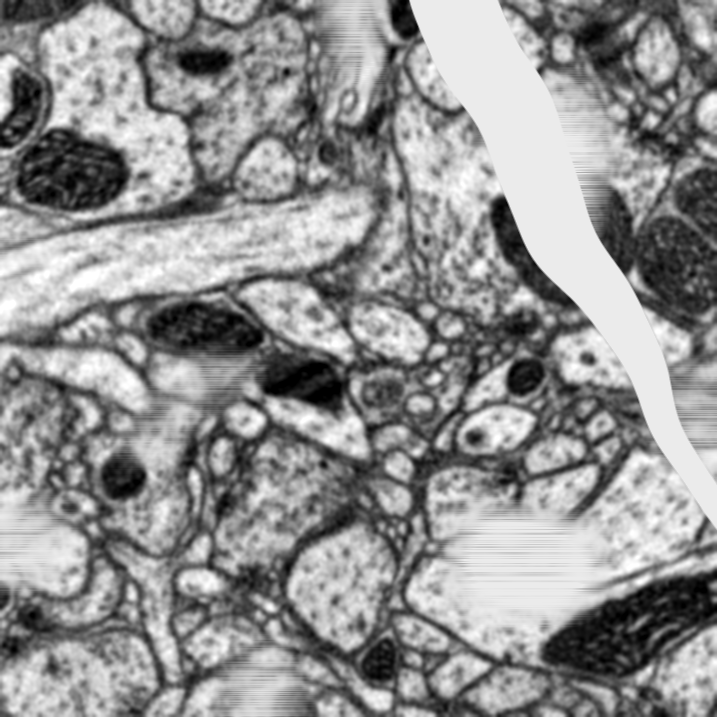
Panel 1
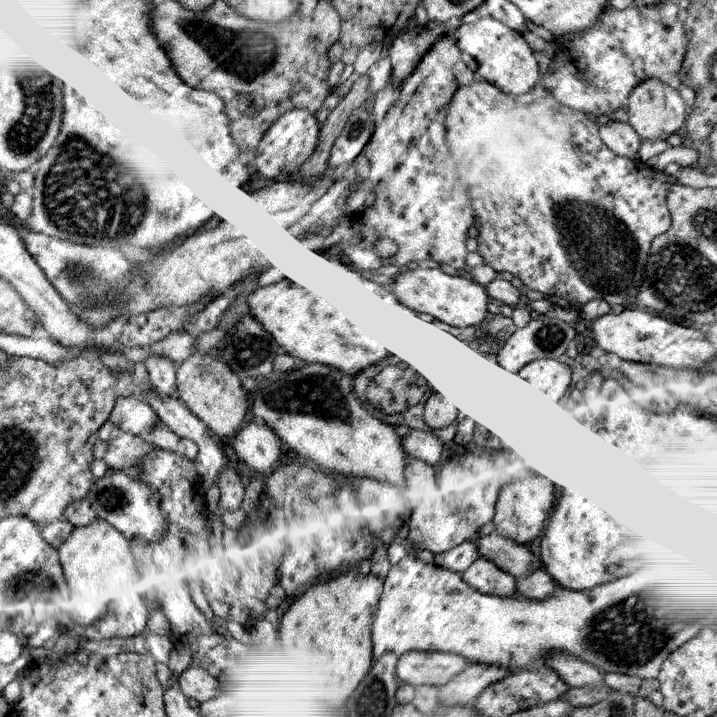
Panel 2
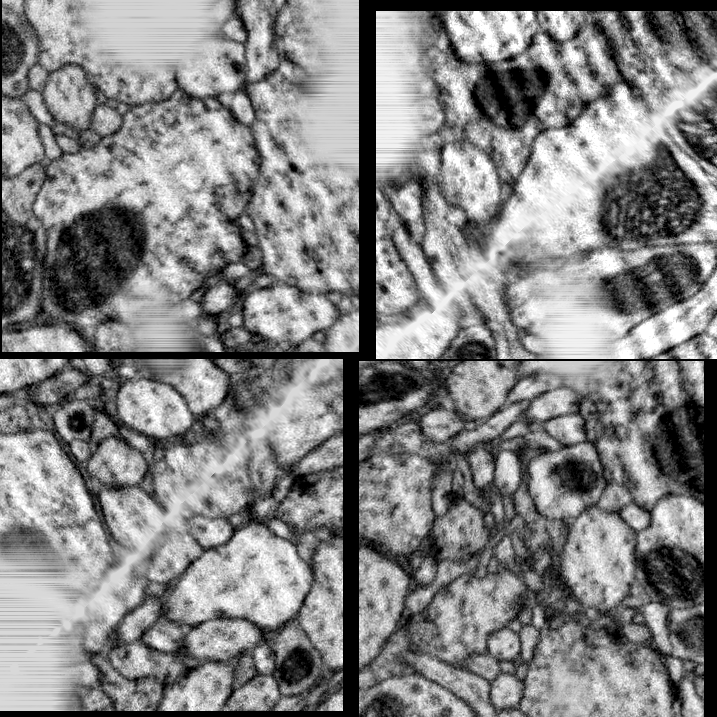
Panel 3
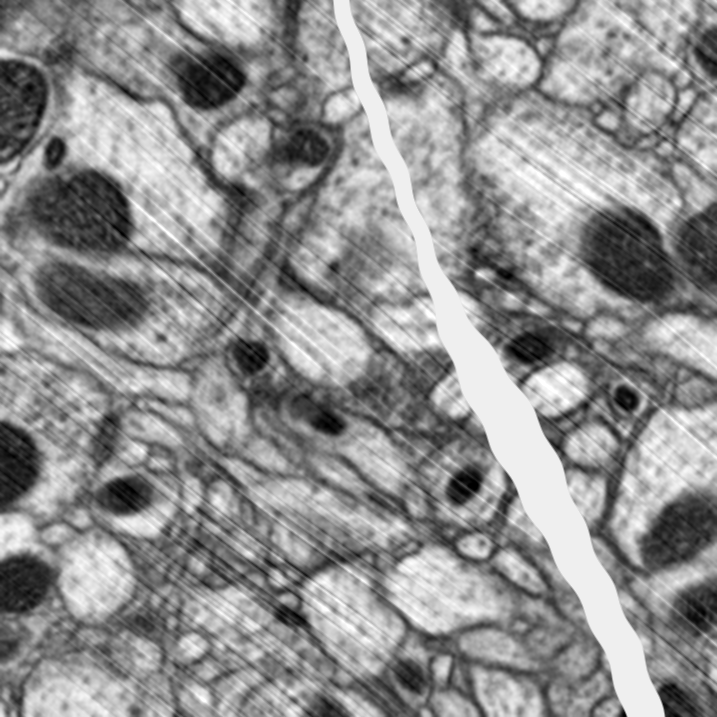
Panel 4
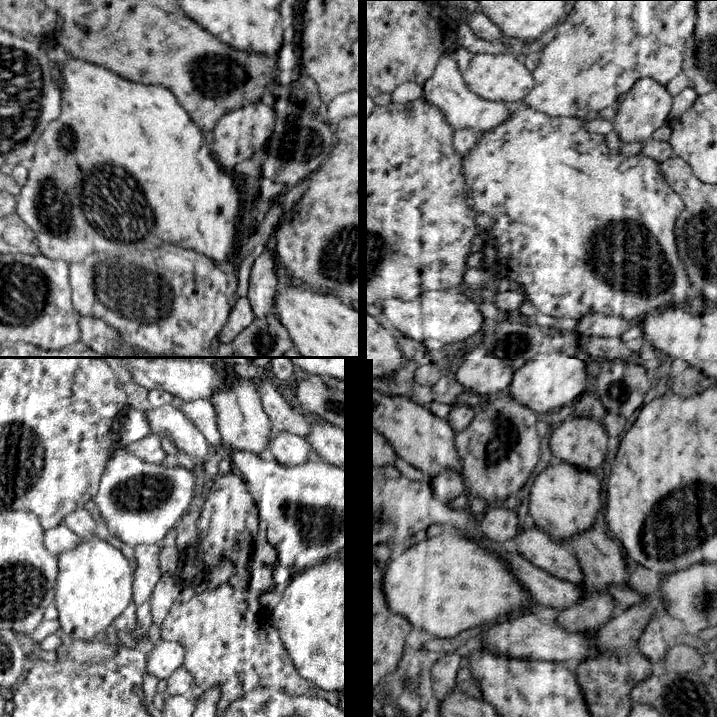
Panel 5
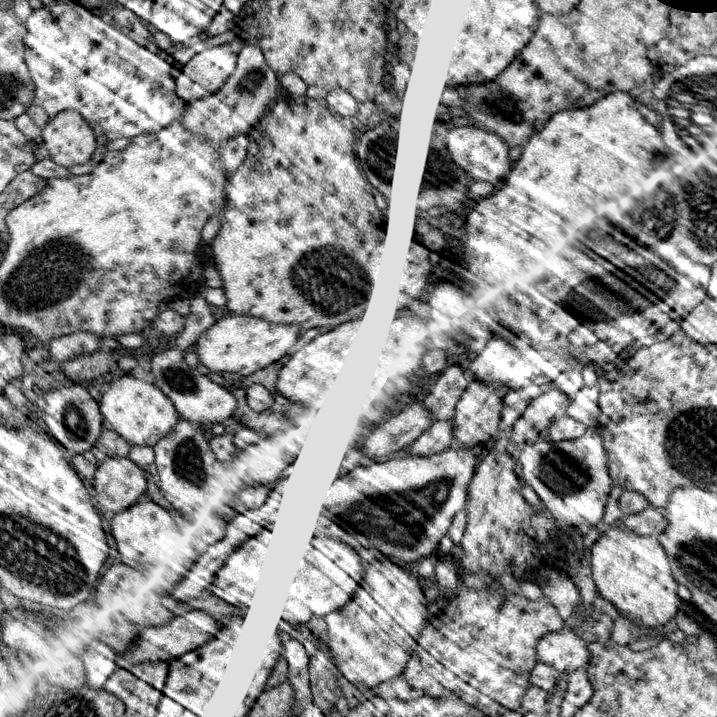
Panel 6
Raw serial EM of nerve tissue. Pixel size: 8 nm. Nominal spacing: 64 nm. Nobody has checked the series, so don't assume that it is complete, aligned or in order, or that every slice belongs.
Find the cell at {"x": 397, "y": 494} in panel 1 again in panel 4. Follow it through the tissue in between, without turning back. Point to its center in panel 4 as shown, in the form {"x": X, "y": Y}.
{"x": 338, "y": 475}

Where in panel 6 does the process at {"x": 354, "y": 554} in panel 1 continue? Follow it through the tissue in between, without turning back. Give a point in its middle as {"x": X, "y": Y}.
{"x": 372, "y": 639}

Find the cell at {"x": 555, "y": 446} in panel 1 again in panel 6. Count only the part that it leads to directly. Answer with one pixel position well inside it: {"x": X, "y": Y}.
{"x": 120, "y": 482}

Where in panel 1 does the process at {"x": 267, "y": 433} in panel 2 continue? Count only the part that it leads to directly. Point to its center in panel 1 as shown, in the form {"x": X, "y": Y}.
{"x": 240, "y": 418}

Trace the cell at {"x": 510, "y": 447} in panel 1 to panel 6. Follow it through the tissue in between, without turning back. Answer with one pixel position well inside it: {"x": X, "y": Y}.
{"x": 142, "y": 413}

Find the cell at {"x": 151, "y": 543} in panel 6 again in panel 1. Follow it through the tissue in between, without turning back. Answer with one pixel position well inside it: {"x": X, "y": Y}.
{"x": 549, "y": 498}

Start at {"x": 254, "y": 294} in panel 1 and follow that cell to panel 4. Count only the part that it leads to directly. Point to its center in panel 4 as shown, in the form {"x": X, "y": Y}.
{"x": 322, "y": 346}

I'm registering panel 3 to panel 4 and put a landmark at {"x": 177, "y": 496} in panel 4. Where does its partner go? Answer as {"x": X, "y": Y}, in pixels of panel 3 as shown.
{"x": 522, "y": 472}

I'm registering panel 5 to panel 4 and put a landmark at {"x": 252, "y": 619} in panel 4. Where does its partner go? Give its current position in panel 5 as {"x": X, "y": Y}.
{"x": 229, "y": 625}

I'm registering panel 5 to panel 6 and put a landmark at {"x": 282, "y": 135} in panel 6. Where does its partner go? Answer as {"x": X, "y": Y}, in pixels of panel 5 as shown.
{"x": 416, "y": 137}

